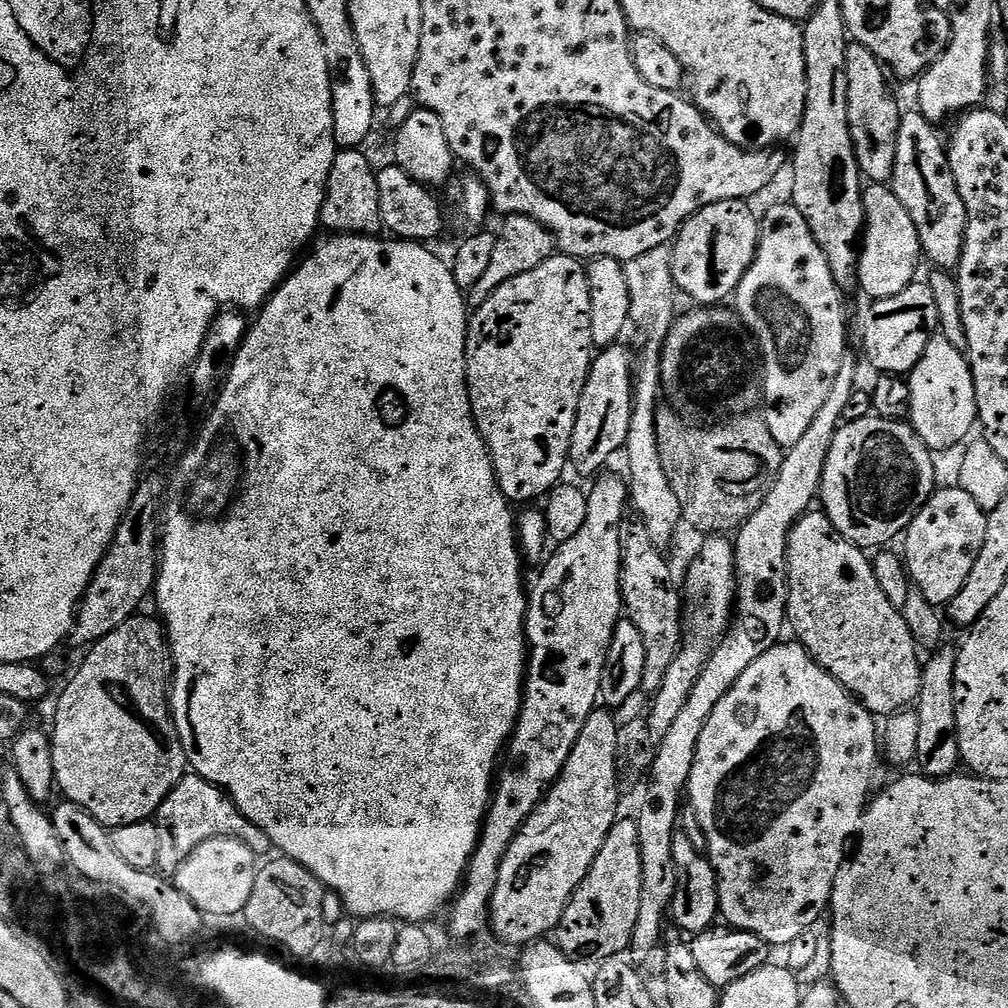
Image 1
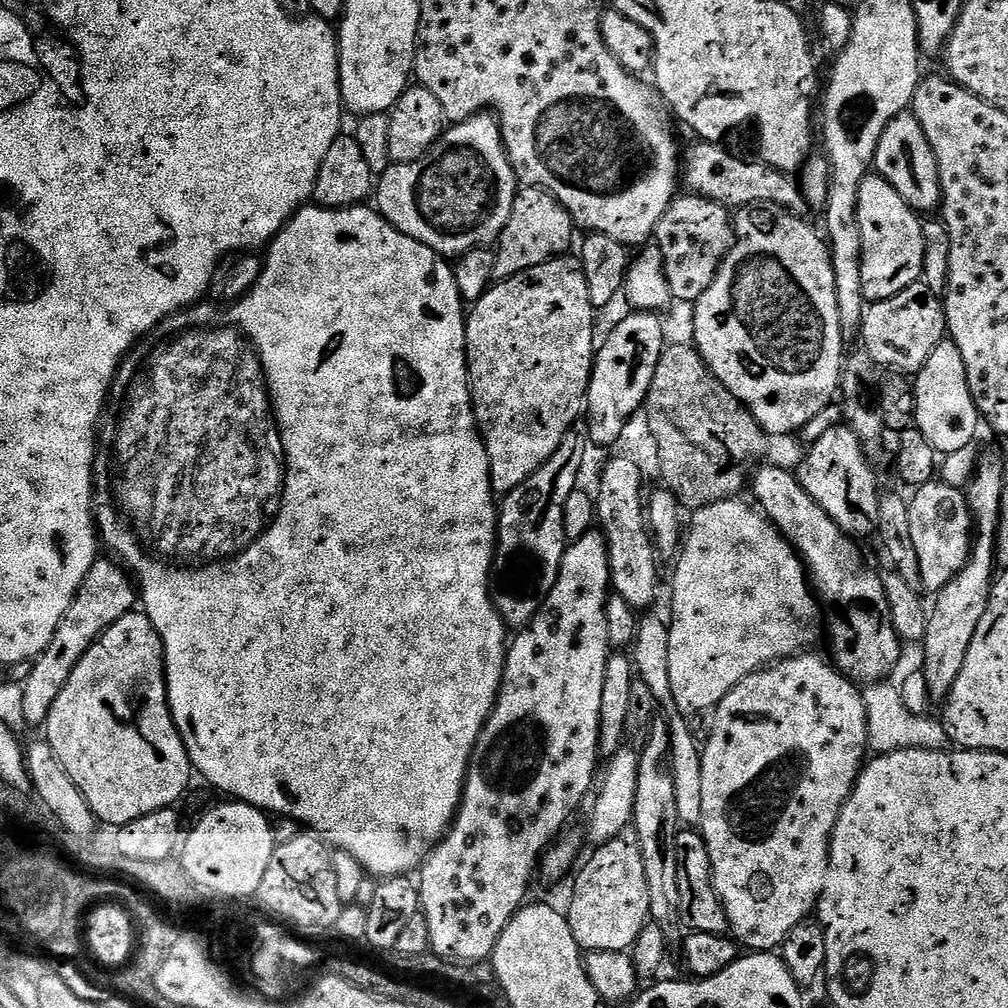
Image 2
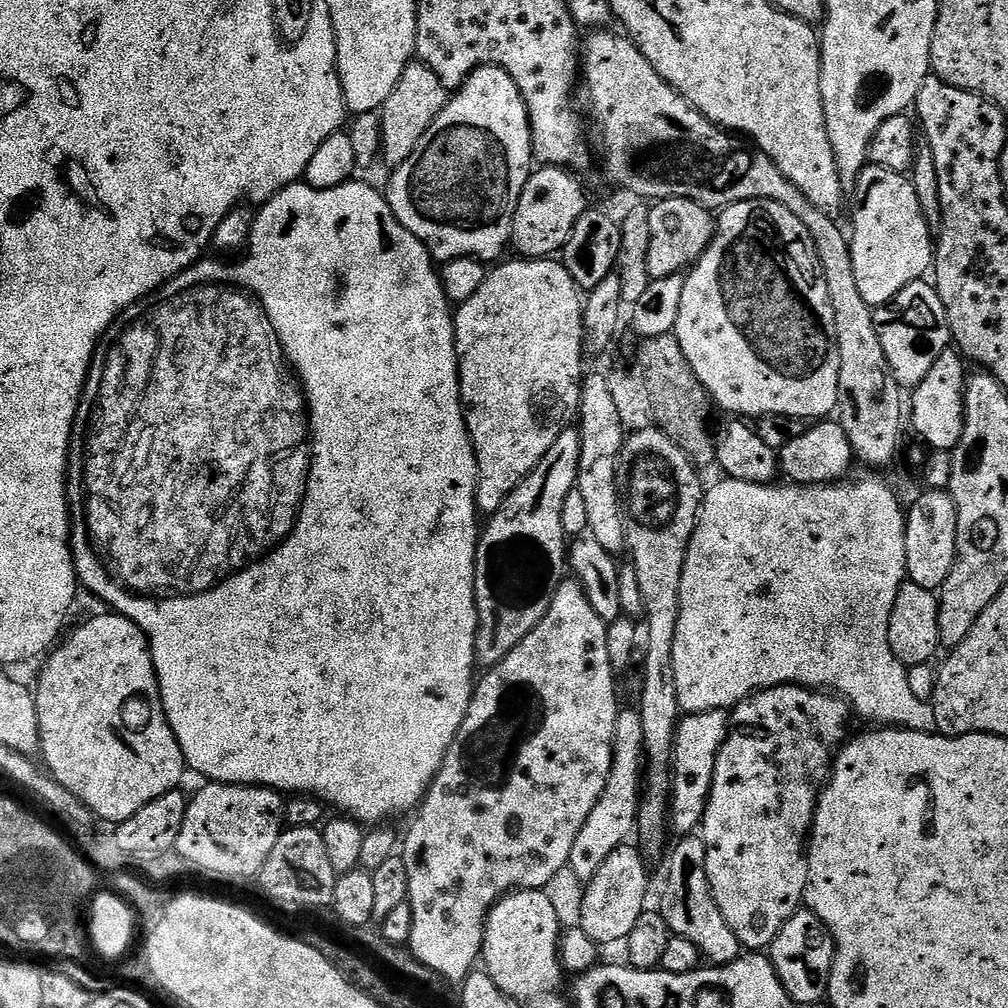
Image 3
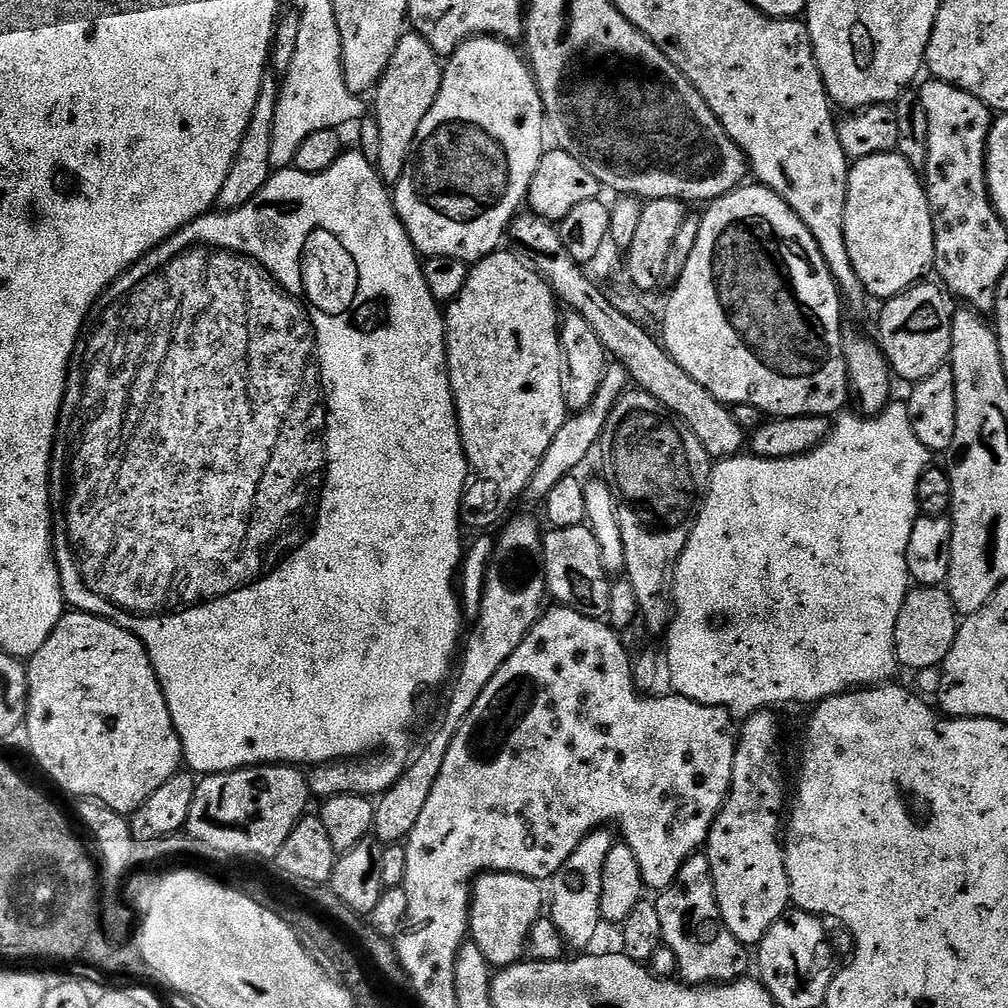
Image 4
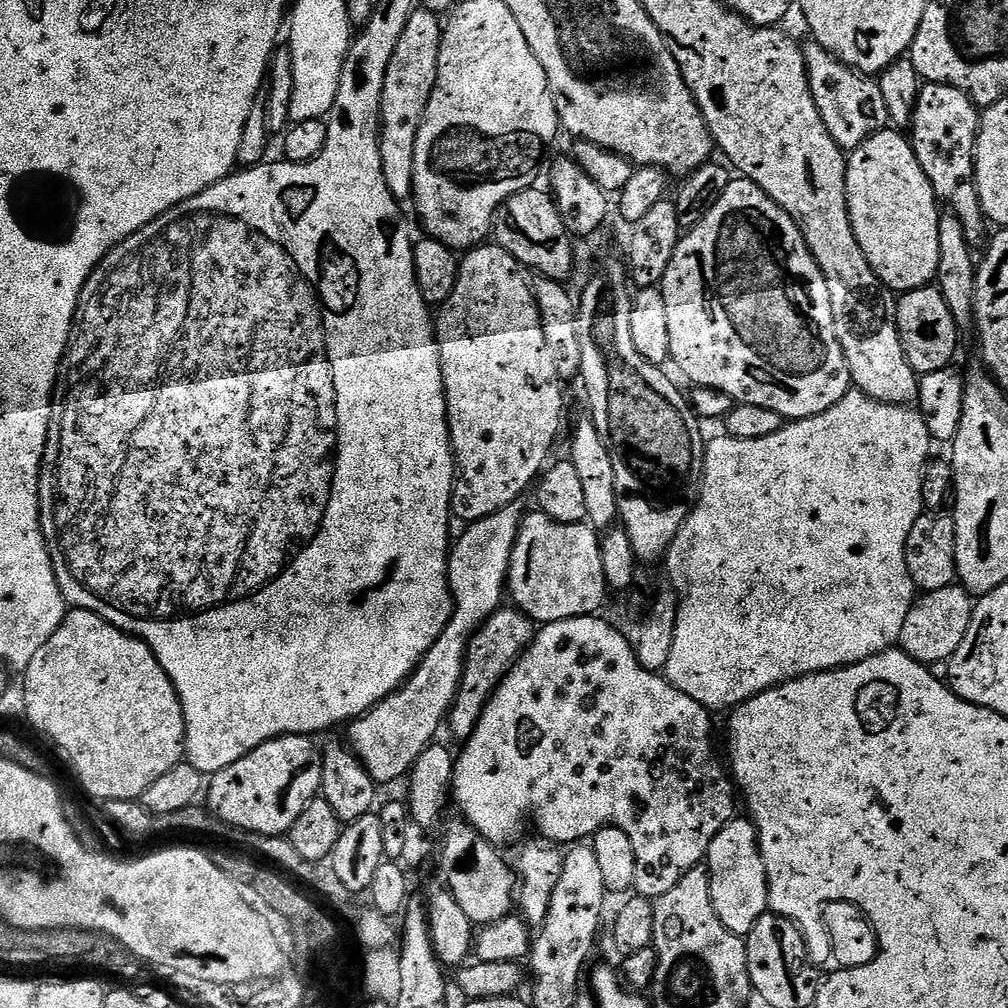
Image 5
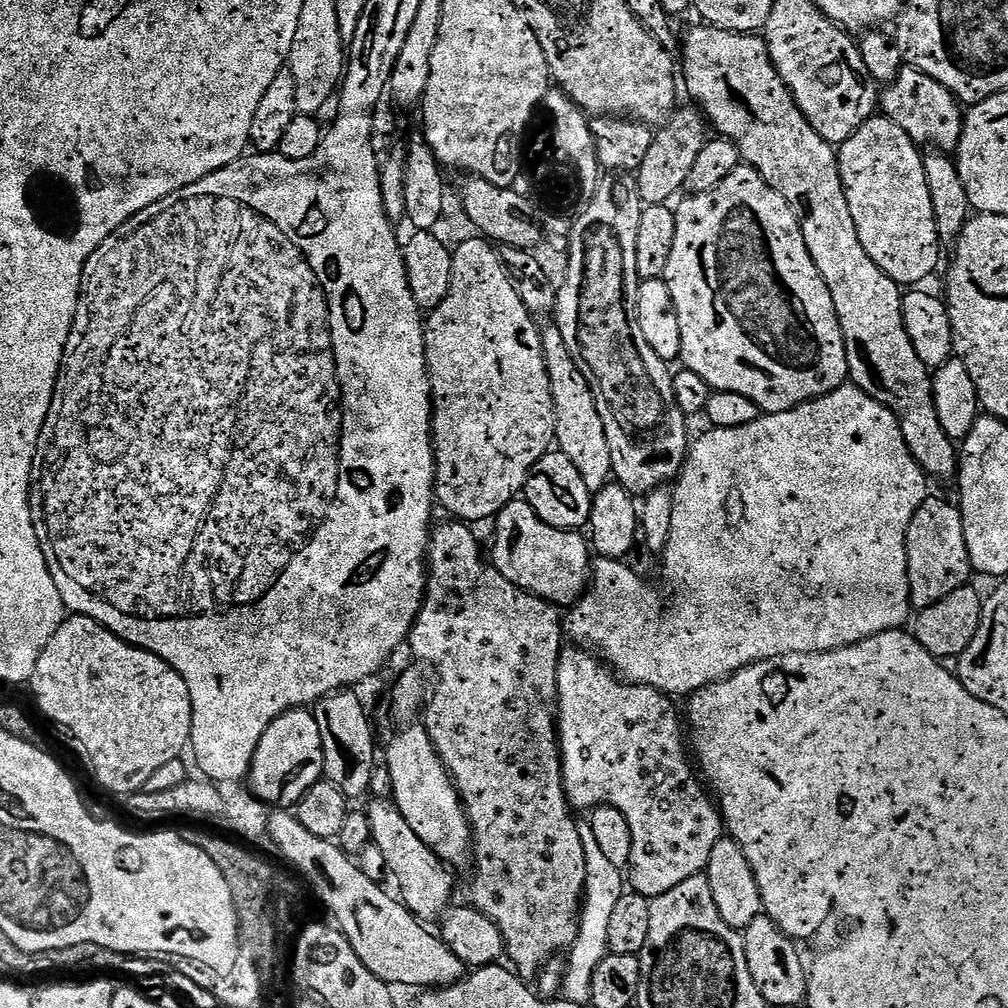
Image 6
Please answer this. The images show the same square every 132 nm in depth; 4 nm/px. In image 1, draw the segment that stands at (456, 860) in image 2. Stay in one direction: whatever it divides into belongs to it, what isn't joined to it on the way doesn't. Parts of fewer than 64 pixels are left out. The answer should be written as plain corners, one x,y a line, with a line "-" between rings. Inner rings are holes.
604,474
596,482
597,484
593,488
589,487
587,489
586,523
583,524
582,530
578,530
578,534
574,534
574,538
570,538
570,542
562,542
555,545
554,551
556,553
545,562
544,569
541,570
540,577
536,580
536,585
533,588
531,585
530,591
527,593
528,613
524,619
524,634
528,641
528,662
526,665
526,679
524,681
524,707
520,709
520,717
516,720
516,729
512,731
512,736
502,753
502,763
499,765
498,771
494,776
492,802
488,806
488,815
484,818
484,827
480,829
480,840
476,844
472,860
468,863
468,870
464,873
462,887
456,893
446,912
446,917
448,916
448,932
452,936
457,936
460,940
468,940
471,936
478,935
483,928
485,931
488,924
488,908
492,905
492,895
498,880
498,870
500,869
502,858
506,854
510,842
526,822
526,818
539,806
544,795
548,793
549,788
560,779
560,772
566,766
566,758
570,758
570,750
574,750
574,742
578,742
578,734
582,734
582,726
586,726
586,718
590,718
590,714
597,708
598,701
600,700
600,683
602,682
602,674
604,673
606,658
610,650
610,642
614,638
616,624
622,619
622,613
624,612
624,599
620,589
620,579
622,578
622,538
624,537
624,529
626,527
624,515
630,512
630,499
629,485
619,475

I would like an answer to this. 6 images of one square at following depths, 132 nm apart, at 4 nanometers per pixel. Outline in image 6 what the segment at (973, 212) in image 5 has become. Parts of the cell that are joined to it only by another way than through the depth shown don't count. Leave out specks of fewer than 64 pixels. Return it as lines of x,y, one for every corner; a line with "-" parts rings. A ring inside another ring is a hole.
907,66
901,68
900,73
879,93
878,108
890,122
902,126
918,146
938,148
949,154
960,147
965,117
962,105
953,92
942,86
942,82
934,82
934,78
930,78
930,74
922,74
922,70

